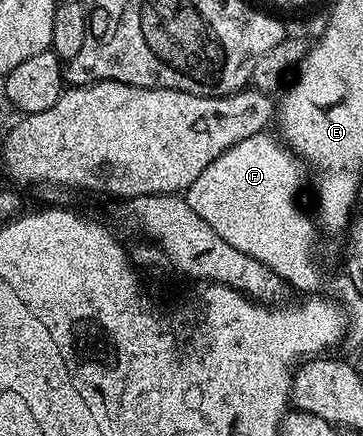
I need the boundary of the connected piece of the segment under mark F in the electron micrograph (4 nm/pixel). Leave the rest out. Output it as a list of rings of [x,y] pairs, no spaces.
[[[265,131],[250,139],[242,139],[242,143],[234,143],[214,163],[194,179],[194,183],[186,191],[186,200],[194,211],[198,211],[201,219],[206,219],[210,227],[230,247],[238,247],[242,255],[250,255],[250,259],[258,259],[270,271],[274,271],[289,286],[300,290],[300,293],[314,293],[320,285],[320,275],[316,269],[316,233],[318,225],[311,212],[304,213],[300,206],[300,192],[304,189],[304,173],[306,166],[283,140],[271,137]]]

